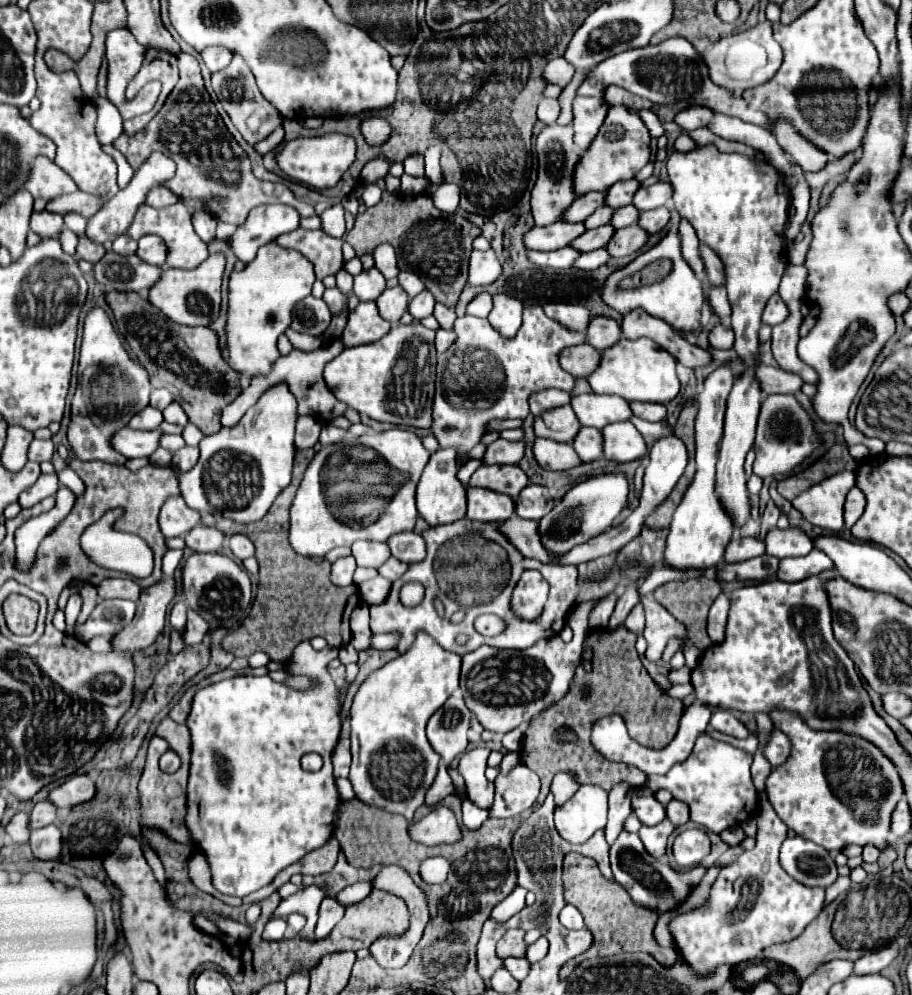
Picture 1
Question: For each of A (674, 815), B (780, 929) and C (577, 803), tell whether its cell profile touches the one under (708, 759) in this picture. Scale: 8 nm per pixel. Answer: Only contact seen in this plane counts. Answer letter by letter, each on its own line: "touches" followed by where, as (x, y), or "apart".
A: touches (686, 805)
B: touches (757, 806)
C: apart

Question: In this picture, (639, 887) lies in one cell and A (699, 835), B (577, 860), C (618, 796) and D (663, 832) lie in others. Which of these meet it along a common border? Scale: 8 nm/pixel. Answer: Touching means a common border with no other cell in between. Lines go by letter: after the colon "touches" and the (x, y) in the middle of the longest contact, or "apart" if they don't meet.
A: touches (686, 870)
B: touches (632, 899)
C: touches (617, 837)
D: touches (646, 849)

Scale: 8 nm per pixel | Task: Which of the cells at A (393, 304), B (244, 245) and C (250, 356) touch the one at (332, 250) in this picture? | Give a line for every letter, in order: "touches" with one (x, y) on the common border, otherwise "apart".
A: apart
B: touches (286, 233)
C: touches (300, 253)

